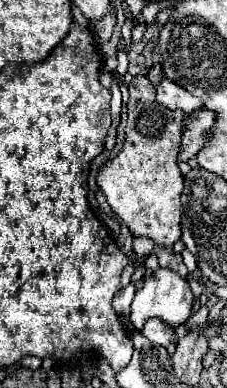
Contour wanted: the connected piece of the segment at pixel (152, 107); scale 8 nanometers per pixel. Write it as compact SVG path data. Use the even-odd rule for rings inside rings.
M136 75L130 85L130 99L126 103L128 121L126 121L126 139L122 151L106 163L98 173L98 185L108 199L112 211L124 221L124 225L132 231L134 237L148 237L156 245L172 247L182 235L182 203L180 195L184 191L184 177L178 167L178 151L182 139L182 127L186 115L182 111L170 111L156 101L156 87L148 81L146 75Z

